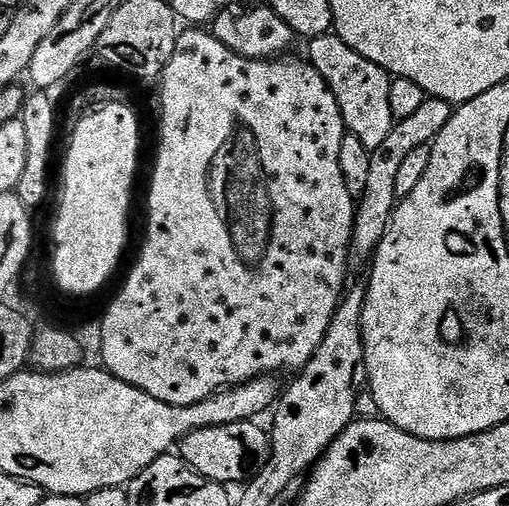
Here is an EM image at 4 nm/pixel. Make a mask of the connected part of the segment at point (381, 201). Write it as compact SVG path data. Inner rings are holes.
M429 97L425 105L418 107L411 116L398 120L389 137L385 137L383 144L371 153L369 181L365 184L365 193L357 201L351 235L351 254L356 260L370 260L391 226L391 215L397 206L397 172L401 170L405 157L409 157L413 149L421 149L434 141L441 129L449 125L452 114L452 104Z

